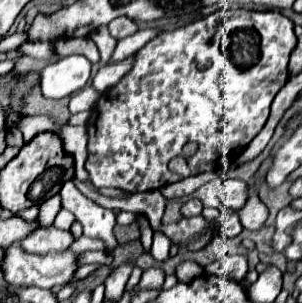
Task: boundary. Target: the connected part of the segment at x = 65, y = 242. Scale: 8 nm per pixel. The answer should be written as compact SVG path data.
M54 225L39 227L32 231L22 247L30 253L48 253L48 251L66 251L72 245L74 237L70 231L60 231Z

